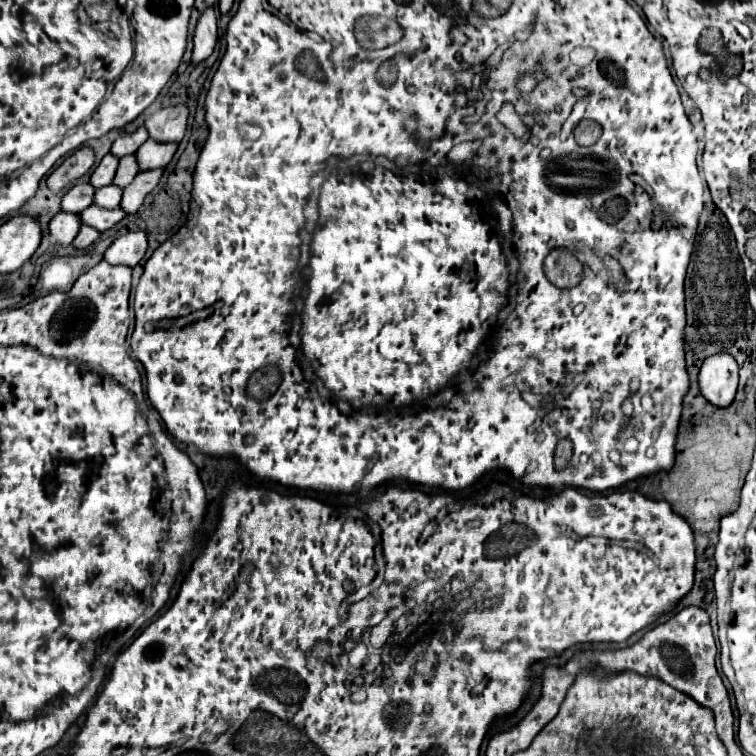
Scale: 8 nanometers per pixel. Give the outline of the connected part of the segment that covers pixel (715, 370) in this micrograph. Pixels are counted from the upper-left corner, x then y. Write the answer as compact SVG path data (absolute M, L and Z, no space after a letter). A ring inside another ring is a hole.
M726 352L710 356L700 368L700 394L716 408L726 408L734 402L738 388L738 364Z

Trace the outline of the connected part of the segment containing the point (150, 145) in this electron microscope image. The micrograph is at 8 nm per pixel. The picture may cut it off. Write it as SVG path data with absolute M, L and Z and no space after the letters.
M150 138L136 152L136 156L140 160L140 170L166 166L172 160L172 156L176 154L176 150L178 150L178 142L156 142Z

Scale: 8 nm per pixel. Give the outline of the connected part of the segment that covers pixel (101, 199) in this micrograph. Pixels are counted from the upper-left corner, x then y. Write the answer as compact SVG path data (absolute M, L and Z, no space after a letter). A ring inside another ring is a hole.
M110 184L110 186L104 186L100 190L96 190L96 202L94 204L100 204L102 208L116 208L122 200L122 188Z

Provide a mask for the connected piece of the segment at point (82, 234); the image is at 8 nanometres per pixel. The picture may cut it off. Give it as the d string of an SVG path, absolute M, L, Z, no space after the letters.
M82 226L80 232L78 232L78 236L74 238L72 244L74 244L76 248L88 248L90 244L96 242L98 236L100 236L100 232L98 232L96 228L92 228L92 226Z

